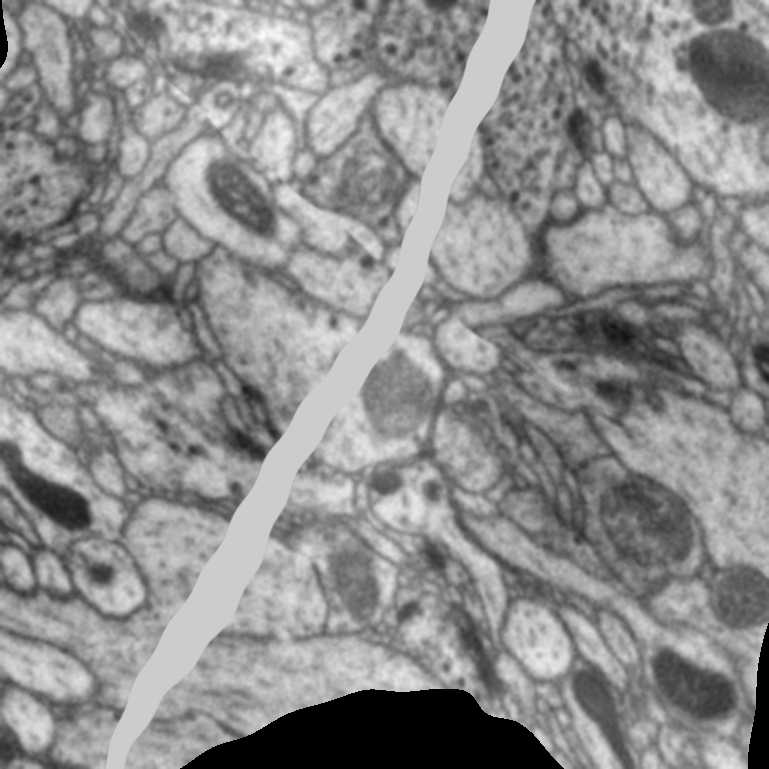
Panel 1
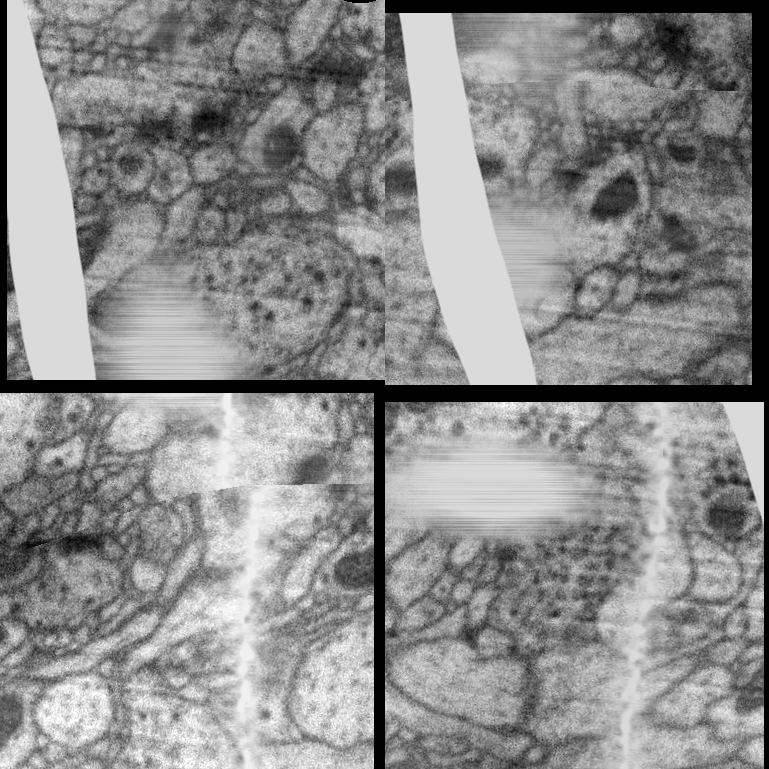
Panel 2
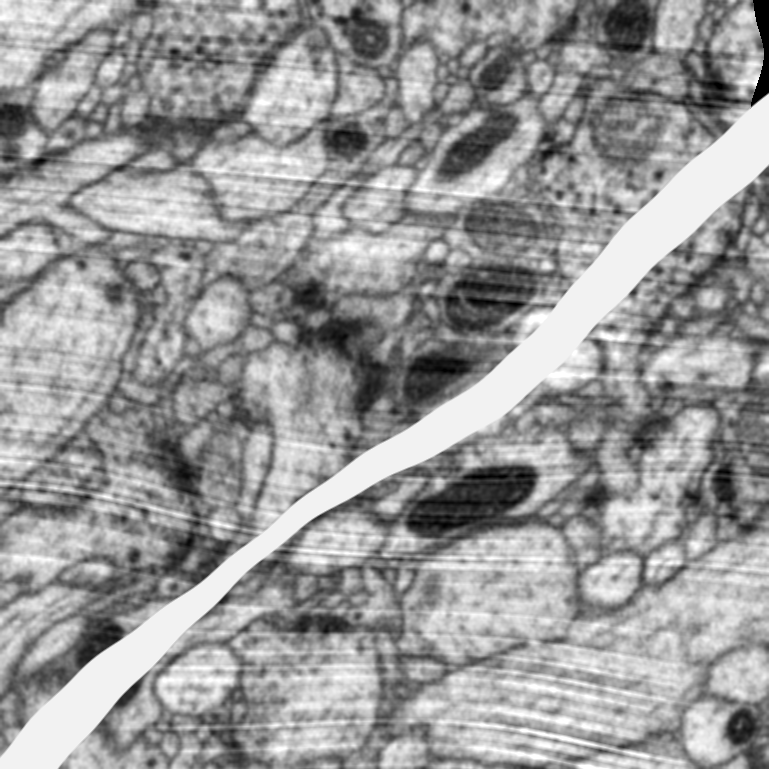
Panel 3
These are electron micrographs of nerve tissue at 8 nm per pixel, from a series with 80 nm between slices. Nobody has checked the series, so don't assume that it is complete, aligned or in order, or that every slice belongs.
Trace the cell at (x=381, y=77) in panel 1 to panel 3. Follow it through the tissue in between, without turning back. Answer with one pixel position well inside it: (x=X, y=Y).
(x=361, y=87)

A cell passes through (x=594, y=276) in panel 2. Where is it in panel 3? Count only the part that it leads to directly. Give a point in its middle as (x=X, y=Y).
(x=661, y=564)

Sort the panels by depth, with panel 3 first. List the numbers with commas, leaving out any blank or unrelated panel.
3, 2, 1

